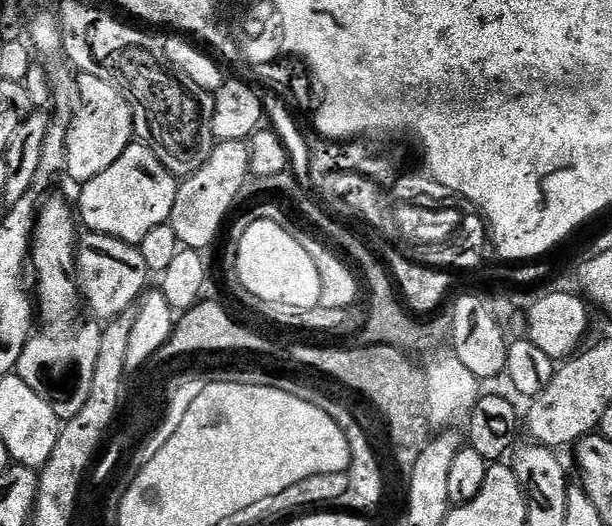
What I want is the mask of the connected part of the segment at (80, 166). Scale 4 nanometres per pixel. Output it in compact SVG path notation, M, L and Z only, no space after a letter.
M101 74L82 75L76 79L76 106L70 117L70 128L66 130L68 145L66 146L65 174L71 175L78 185L92 181L96 173L104 173L124 149L134 139L134 126L130 107L126 98L117 87Z

